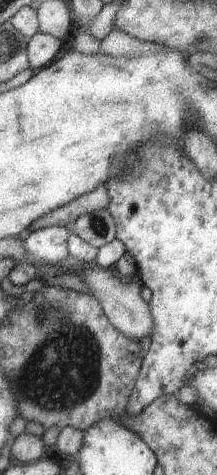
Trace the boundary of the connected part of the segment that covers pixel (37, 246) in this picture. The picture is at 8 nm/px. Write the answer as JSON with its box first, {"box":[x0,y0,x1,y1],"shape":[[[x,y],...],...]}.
{"box":[26,226,70,265],"shape":[[[49,226],[37,230],[26,238],[30,254],[40,263],[53,265],[69,256],[68,239],[70,236],[68,226]]]}

